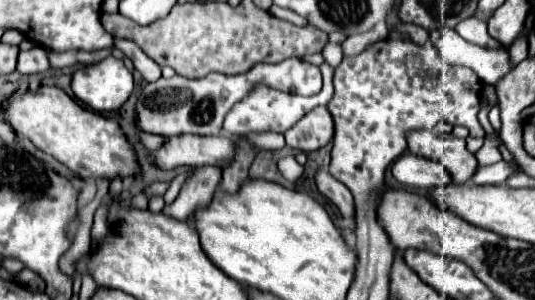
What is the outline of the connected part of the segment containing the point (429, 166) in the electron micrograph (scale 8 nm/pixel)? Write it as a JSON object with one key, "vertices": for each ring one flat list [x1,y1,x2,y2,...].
{"vertices":[[405,153,403,157,399,157,393,163,391,171,401,185,419,189,419,191,431,191,451,181,451,175,447,173,445,165,439,165,439,161,431,161,411,153]]}

